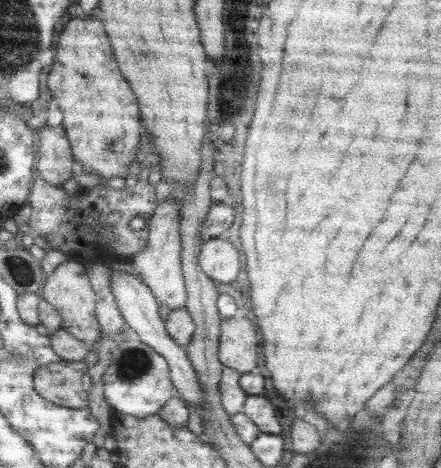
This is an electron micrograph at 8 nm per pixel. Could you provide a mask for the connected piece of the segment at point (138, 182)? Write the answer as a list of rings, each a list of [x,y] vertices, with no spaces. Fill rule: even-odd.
[[[146,167],[136,171],[136,175],[130,175],[125,187],[110,187],[102,182],[86,190],[83,196],[78,196],[72,205],[60,189],[35,177],[27,199],[27,205],[32,208],[32,216],[25,229],[34,236],[45,238],[47,245],[62,251],[67,260],[77,261],[86,267],[92,263],[110,265],[118,258],[120,262],[130,262],[134,255],[146,247],[148,221],[157,207],[155,187],[148,182],[153,169]],[[135,217],[146,221],[143,229],[130,228],[129,223]]]

